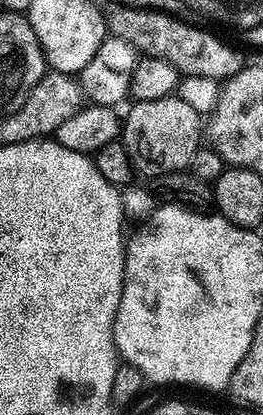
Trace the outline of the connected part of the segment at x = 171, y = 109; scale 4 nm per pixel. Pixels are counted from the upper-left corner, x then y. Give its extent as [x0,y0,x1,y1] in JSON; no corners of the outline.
[121,94,205,177]

